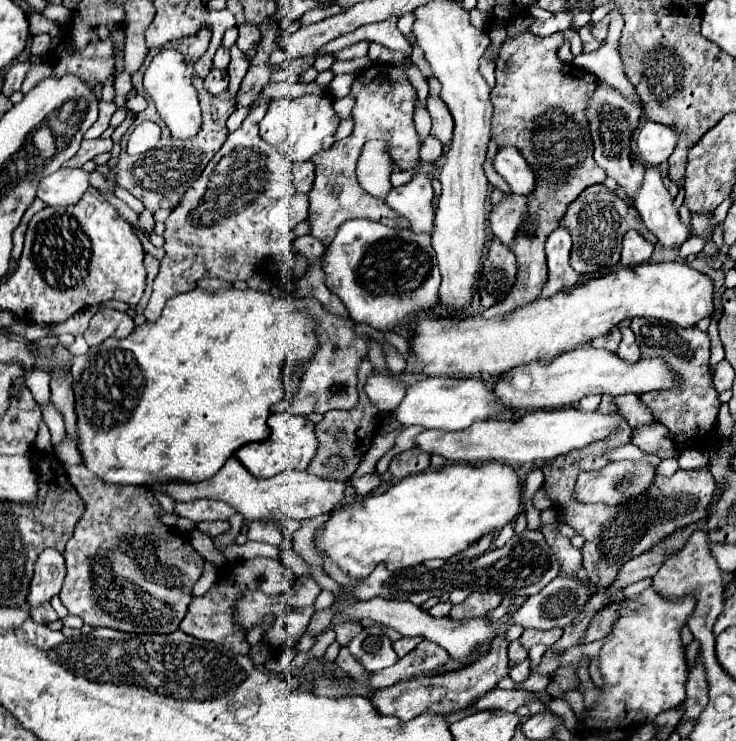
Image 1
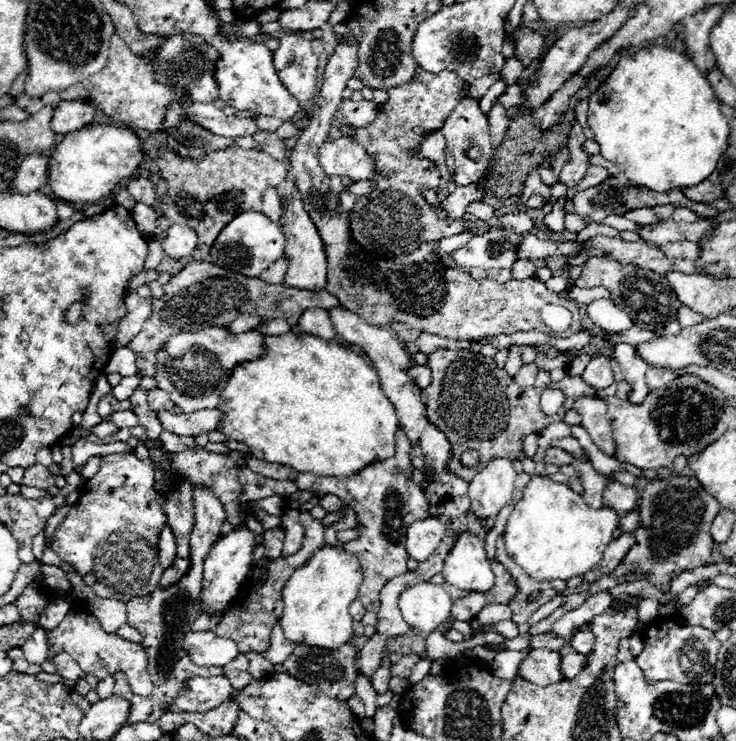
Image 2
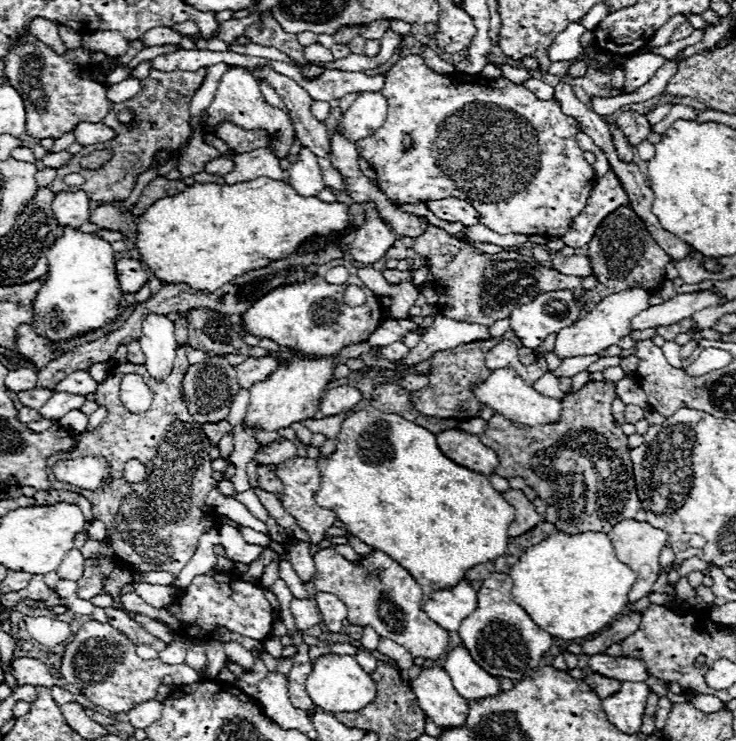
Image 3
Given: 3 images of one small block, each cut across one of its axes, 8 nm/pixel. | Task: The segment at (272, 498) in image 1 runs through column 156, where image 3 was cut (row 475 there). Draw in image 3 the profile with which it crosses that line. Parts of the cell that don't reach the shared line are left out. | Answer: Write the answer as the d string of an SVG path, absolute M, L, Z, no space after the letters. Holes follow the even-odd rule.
M452 428L444 430L436 436L440 450L460 466L466 466L474 472L492 476L498 466L498 454L488 448L478 436L468 434L464 430Z

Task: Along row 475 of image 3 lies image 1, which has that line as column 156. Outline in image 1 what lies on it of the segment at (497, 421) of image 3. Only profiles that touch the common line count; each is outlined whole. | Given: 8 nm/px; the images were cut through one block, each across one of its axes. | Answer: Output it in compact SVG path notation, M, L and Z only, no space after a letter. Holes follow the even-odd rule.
M72 466L66 472L76 492L82 496L86 512L64 550L66 580L60 592L62 604L70 614L80 616L82 622L90 624L92 628L114 628L140 634L176 632L192 600L192 586L202 576L204 558L194 550L190 538L172 534L172 530L160 522L160 512L164 510L154 498L152 488L106 486L100 482L100 478L94 478L86 466Z

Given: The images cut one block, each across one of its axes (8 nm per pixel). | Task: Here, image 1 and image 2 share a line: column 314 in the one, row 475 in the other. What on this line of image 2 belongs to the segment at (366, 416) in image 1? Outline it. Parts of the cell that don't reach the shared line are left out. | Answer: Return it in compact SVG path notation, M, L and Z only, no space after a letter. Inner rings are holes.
M438 348L428 354L426 366L432 372L432 382L422 392L426 416L430 424L434 424L446 434L452 446L452 458L448 462L448 468L466 482L470 482L478 474L478 470L486 468L492 458L516 460L522 452L522 440L528 434L540 434L548 424L562 422L564 414L574 408L576 398L592 396L594 392L586 382L582 382L580 376L566 376L560 382L552 382L552 388L558 388L566 394L566 402L558 414L546 416L540 410L540 394L544 388L520 388L514 378L508 376L506 370L494 362L494 358L486 358L472 350ZM468 448L478 450L482 458L474 468L464 468L460 464L460 454Z

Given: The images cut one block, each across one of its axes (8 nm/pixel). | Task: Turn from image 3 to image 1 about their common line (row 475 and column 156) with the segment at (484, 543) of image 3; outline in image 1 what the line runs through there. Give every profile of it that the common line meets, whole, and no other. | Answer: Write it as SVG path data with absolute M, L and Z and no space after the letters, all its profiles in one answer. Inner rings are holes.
M220 288L216 292L206 292L206 290L190 290L180 296L174 296L166 302L162 316L156 322L146 322L142 326L136 326L134 332L122 340L118 338L108 338L102 342L102 346L92 346L88 354L76 356L74 366L72 366L72 378L74 378L74 394L76 394L76 414L78 414L78 436L80 444L78 450L84 456L84 464L90 472L94 472L98 478L110 484L134 484L134 486L154 486L162 482L172 482L172 480L182 480L182 482L202 482L212 478L222 464L242 446L250 442L262 442L270 436L270 426L266 424L270 416L270 408L276 406L280 400L286 398L290 392L286 386L284 370L290 362L296 364L296 378L292 382L292 390L298 388L300 376L302 376L302 366L306 358L314 356L314 350L318 348L318 322L306 314L306 310L294 310L292 308L292 298L282 296L276 298L270 292L260 292L252 288L236 290L236 288Z

